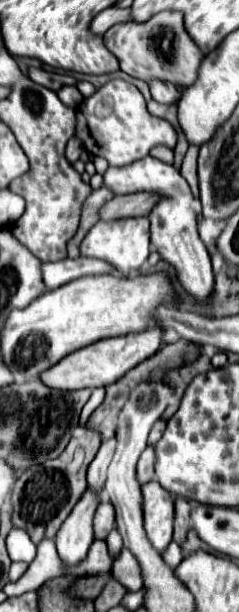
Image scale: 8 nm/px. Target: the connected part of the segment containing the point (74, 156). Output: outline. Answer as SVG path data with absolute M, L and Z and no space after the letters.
M74 136L70 138L70 142L68 142L68 146L66 146L66 158L70 160L70 162L76 162L78 158L80 158L80 154L82 154L82 142L78 142Z

